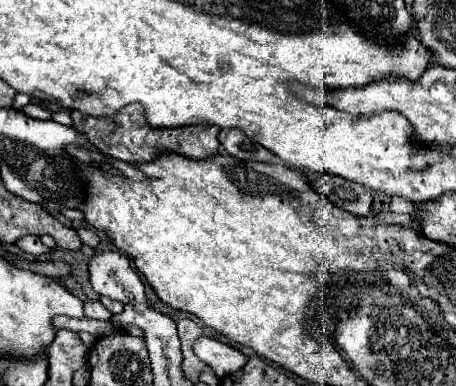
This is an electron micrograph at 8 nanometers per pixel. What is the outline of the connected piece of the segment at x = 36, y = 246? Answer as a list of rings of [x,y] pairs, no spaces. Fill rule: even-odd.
[[[28,235],[28,237],[20,239],[20,243],[16,243],[16,245],[18,245],[22,251],[30,253],[30,255],[42,255],[42,253],[50,255],[50,253],[52,253],[52,249],[44,247],[42,241],[40,241],[40,237],[36,237],[36,235]]]

